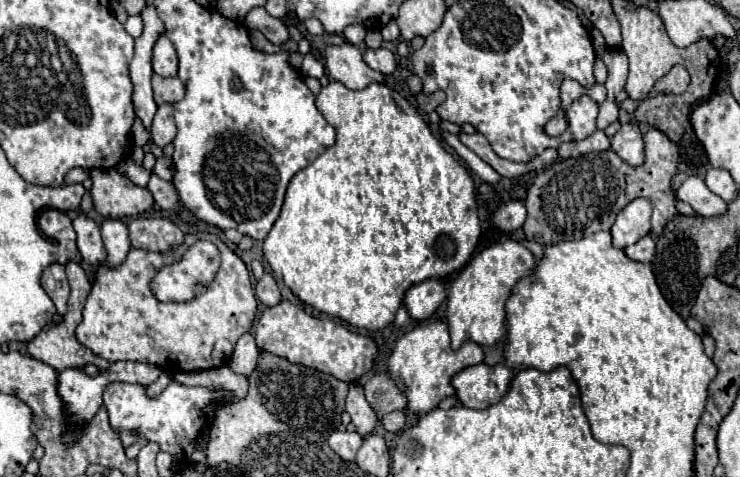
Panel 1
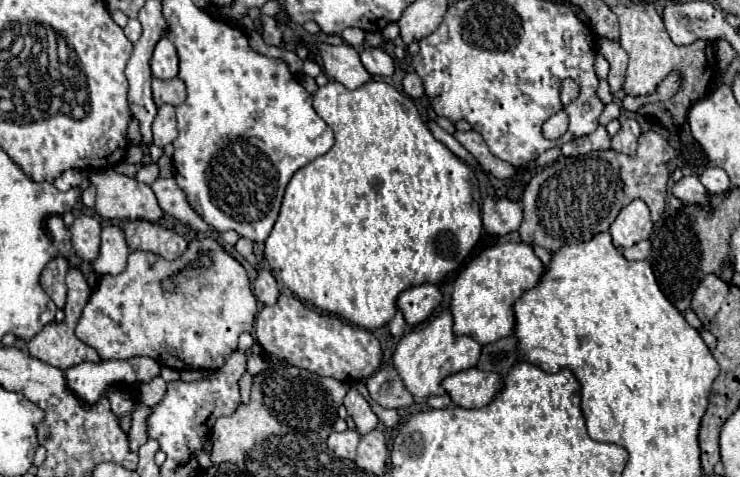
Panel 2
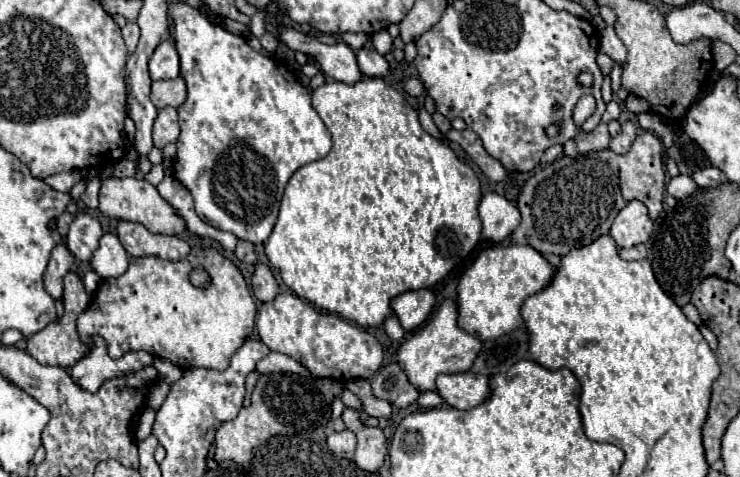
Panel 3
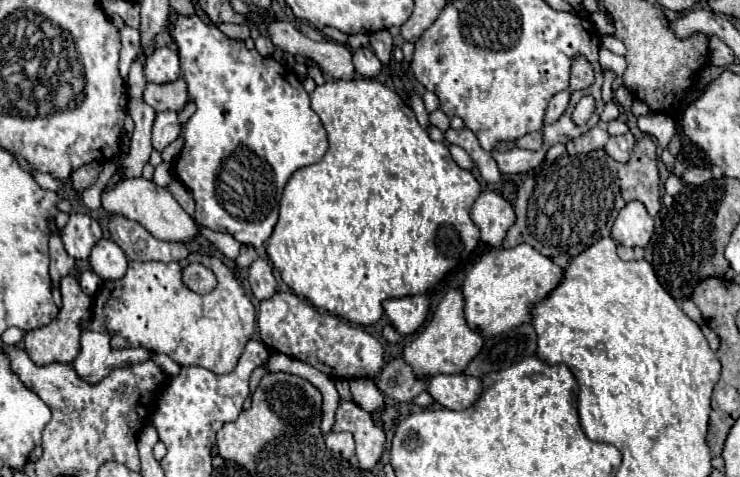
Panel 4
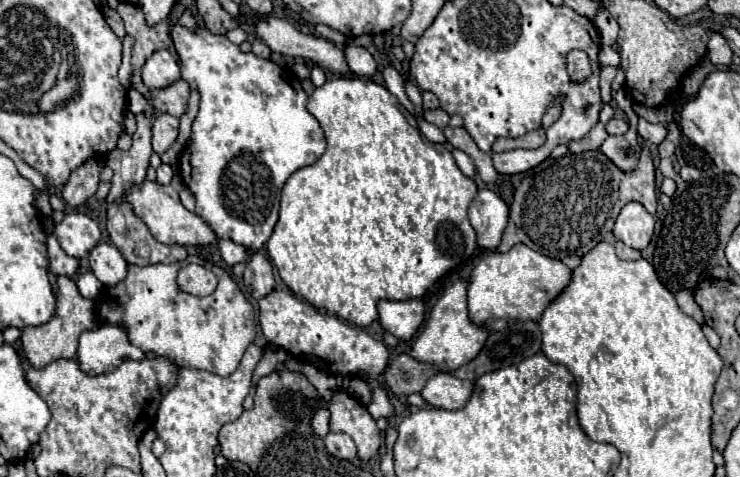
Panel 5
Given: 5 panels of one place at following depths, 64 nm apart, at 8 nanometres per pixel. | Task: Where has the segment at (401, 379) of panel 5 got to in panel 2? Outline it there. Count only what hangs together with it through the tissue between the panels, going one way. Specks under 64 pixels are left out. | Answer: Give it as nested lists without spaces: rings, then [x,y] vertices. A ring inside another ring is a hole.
[[[394,366],[374,372],[366,380],[366,386],[372,400],[384,408],[408,408],[414,402],[414,396],[408,392]]]

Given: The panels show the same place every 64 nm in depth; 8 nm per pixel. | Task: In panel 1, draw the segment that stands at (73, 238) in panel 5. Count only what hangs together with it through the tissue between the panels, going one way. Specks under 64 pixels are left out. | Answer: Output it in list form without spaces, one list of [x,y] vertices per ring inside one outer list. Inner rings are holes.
[[[80,214],[72,222],[72,226],[76,232],[76,246],[78,246],[84,262],[90,266],[102,264],[106,258],[106,252],[104,252],[104,244],[100,238],[98,224],[92,218],[88,218],[86,214]]]

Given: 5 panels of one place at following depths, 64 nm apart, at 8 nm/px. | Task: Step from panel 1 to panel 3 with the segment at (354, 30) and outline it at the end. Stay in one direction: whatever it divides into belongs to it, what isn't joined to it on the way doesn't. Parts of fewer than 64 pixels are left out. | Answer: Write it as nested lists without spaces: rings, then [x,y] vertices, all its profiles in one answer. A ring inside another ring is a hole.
[[[346,32],[346,34],[342,36],[342,40],[356,52],[356,50],[360,50],[362,46],[368,44],[370,36],[368,36],[368,34],[352,34],[352,32]]]

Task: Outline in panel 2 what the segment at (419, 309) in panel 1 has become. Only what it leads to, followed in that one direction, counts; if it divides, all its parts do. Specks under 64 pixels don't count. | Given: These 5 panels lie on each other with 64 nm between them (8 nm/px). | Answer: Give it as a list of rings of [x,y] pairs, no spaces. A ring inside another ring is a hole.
[[[422,284],[408,288],[398,296],[398,310],[404,314],[408,326],[416,326],[422,324],[440,302],[440,290],[434,284]]]

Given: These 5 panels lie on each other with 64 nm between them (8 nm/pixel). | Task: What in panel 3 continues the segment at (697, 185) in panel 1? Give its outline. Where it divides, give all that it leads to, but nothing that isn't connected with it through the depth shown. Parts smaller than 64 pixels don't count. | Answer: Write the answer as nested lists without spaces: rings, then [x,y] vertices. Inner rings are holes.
[[[674,176],[670,178],[670,182],[666,184],[666,190],[668,194],[672,194],[674,198],[684,198],[684,196],[690,196],[698,186],[694,184],[694,180],[690,176]]]

